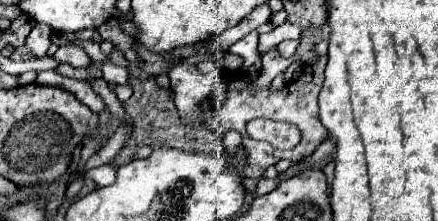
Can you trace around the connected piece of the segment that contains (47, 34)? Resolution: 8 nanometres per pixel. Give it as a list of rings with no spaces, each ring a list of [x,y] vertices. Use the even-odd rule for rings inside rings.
[[[37,23],[31,33],[25,39],[25,47],[35,55],[35,57],[47,57],[47,49],[51,45],[51,27]]]

